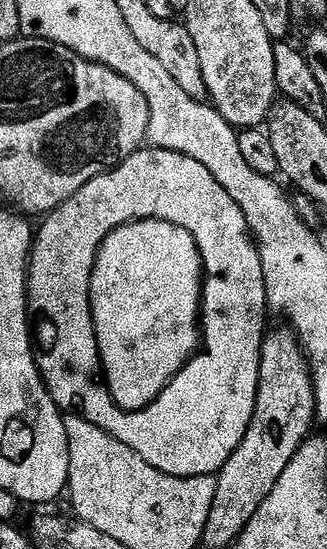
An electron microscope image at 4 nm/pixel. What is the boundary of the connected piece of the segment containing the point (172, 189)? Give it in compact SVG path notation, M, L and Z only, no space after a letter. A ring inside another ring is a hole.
M147 145L140 150L134 151L124 163L118 163L110 171L106 171L105 174L93 177L93 181L89 181L80 191L73 193L73 197L66 199L60 207L56 207L42 220L42 223L43 228L40 231L38 228L31 248L31 262L27 272L27 305L30 318L33 320L33 343L37 348L39 372L43 374L43 382L46 383L49 393L59 410L64 413L80 415L82 419L88 419L93 425L105 429L105 433L109 433L113 437L117 437L117 441L129 445L129 449L133 449L133 453L145 457L145 461L149 461L149 465L153 465L153 469L161 469L161 473L169 473L173 477L218 476L224 465L229 461L229 457L233 457L235 450L243 444L243 438L251 424L251 418L255 412L257 393L259 392L259 370L261 369L263 340L269 334L269 326L267 327L269 304L266 297L265 273L262 272L261 257L259 256L259 245L256 243L251 230L247 228L247 218L243 210L237 205L237 201L233 201L233 197L229 197L229 193L221 185L221 181L217 181L217 177L213 177L213 173L209 173L209 169L205 169L205 165L201 165L201 161L197 161L185 153L177 153L169 149ZM139 219L160 219L161 221L169 221L173 225L181 225L197 241L199 251L203 254L203 269L205 272L205 294L201 304L201 343L203 348L201 353L196 353L179 370L177 377L173 377L173 381L169 386L148 407L140 411L126 411L113 401L111 390L108 389L105 382L103 363L99 360L99 346L97 345L93 313L91 312L91 274L95 268L95 259L99 255L99 250L105 241L105 237L109 237L109 233L113 233L118 227L123 227L126 223L136 223Z

